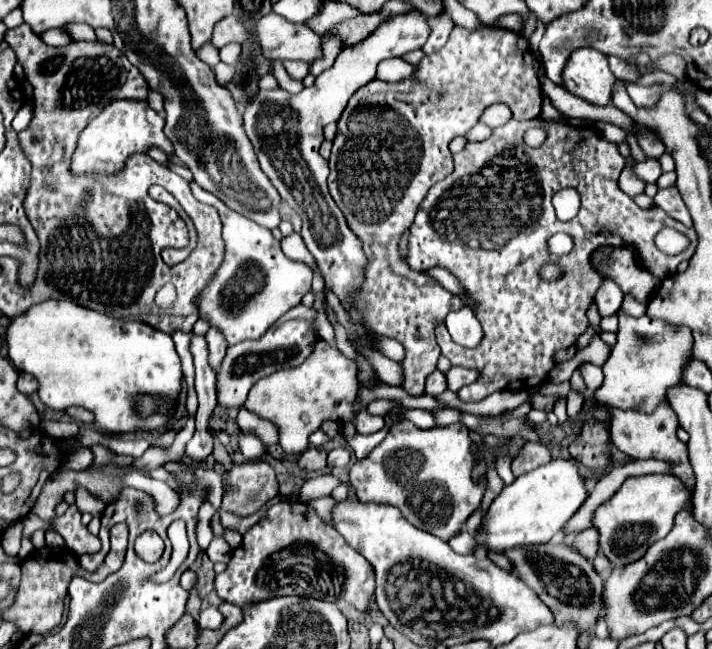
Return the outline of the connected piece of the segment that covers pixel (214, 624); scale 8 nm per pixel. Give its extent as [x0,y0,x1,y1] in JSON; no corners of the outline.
[198,608,224,630]

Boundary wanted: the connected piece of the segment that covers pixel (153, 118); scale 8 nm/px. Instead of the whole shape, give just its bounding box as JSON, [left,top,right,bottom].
[72,99,172,173]

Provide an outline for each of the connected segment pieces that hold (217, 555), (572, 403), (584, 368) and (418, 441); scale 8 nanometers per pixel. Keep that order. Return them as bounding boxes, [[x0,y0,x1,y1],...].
[[206,537,230,563],[566,391,584,417],[578,363,604,393],[350,419,486,541]]

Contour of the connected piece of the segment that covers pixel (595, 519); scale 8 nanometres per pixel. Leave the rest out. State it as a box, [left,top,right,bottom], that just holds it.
[592,475,692,567]

